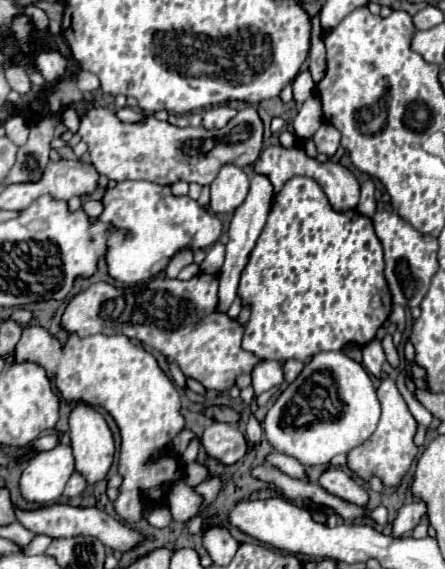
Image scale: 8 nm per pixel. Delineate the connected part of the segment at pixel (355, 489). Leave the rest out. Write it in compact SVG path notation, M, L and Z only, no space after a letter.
M329 467L327 471L321 473L321 487L327 489L329 493L333 493L333 495L345 499L345 501L367 505L367 493L365 493L363 485L359 485L357 481L353 481L339 467Z

